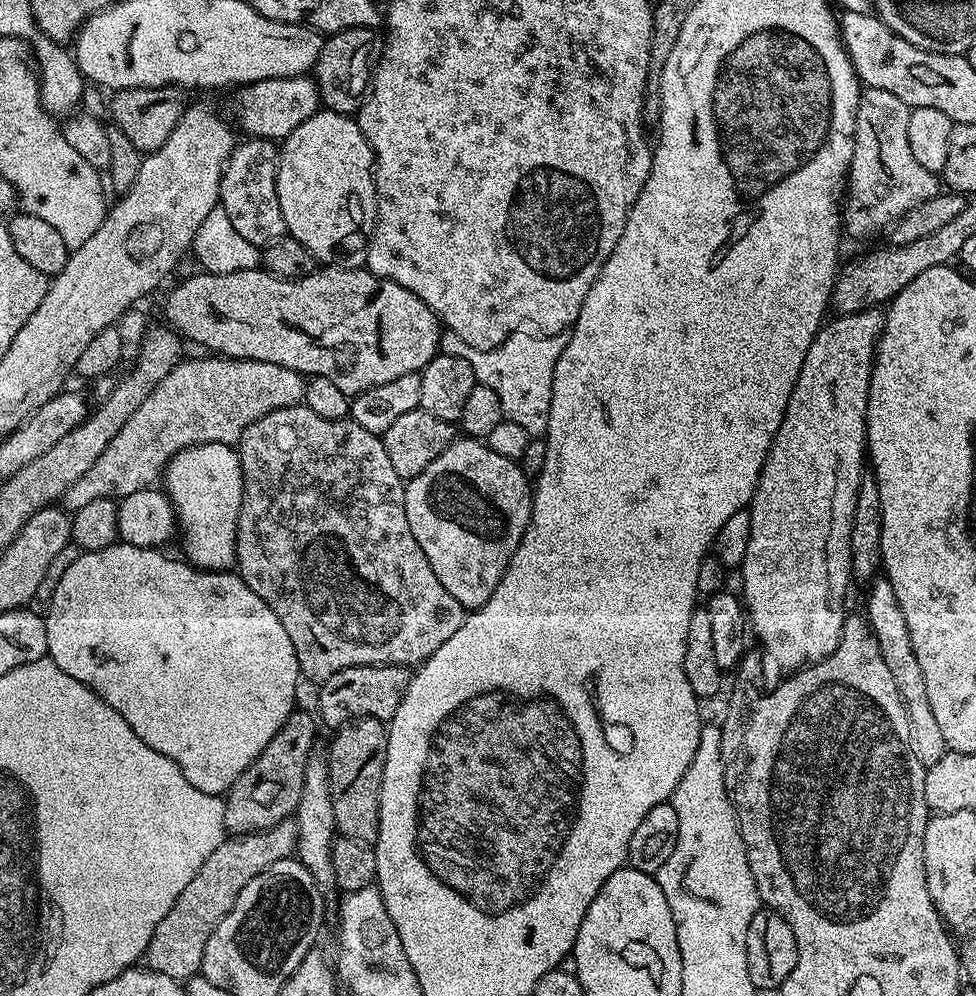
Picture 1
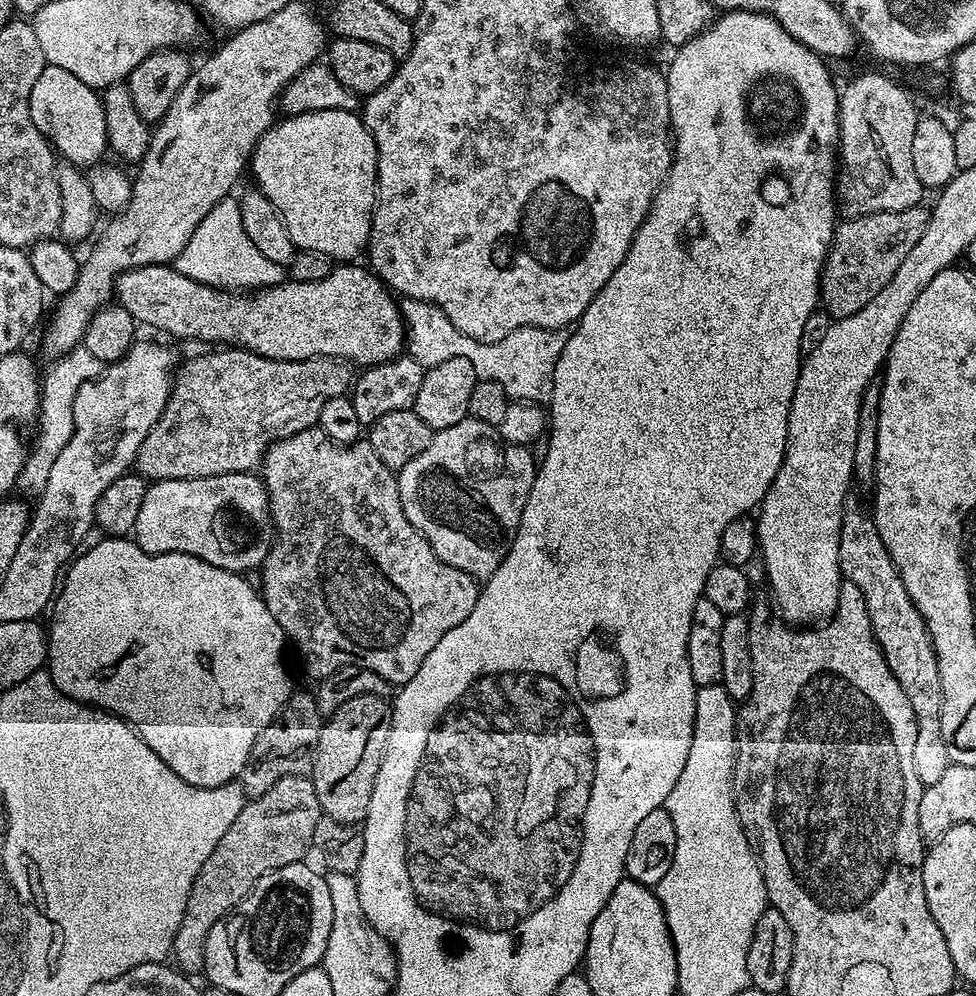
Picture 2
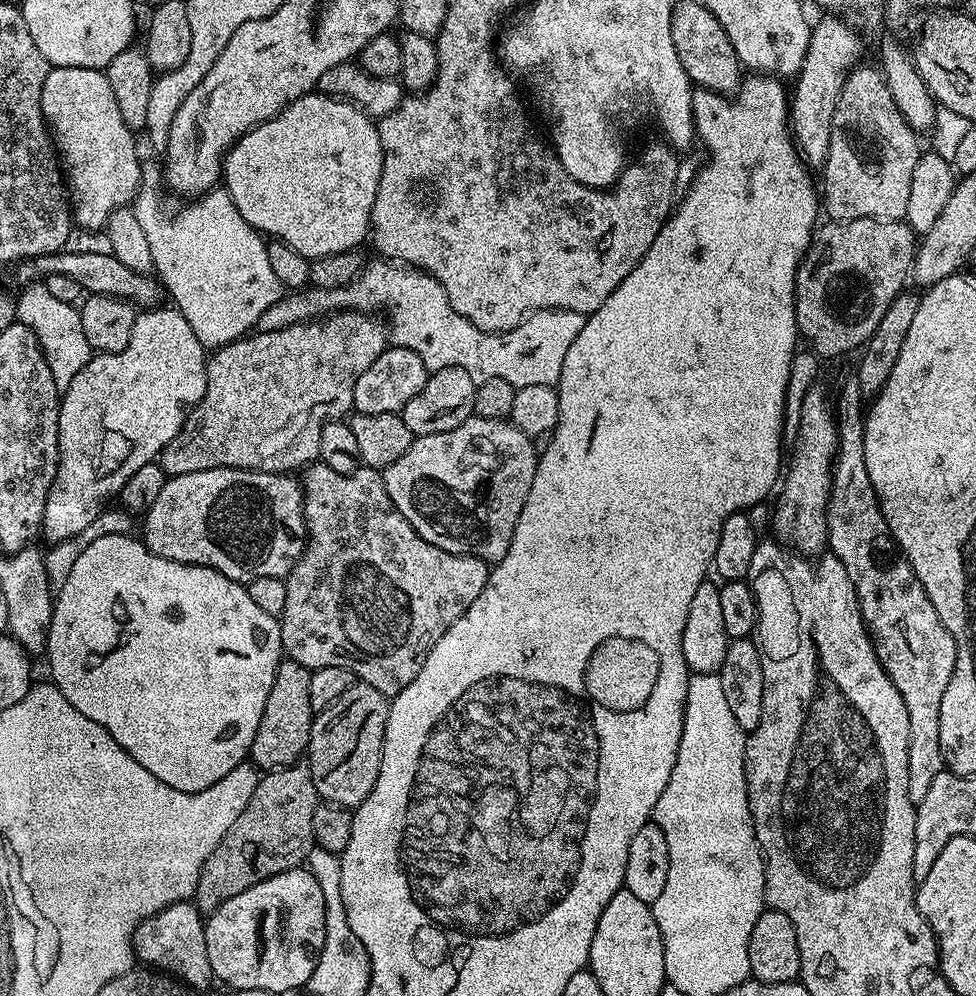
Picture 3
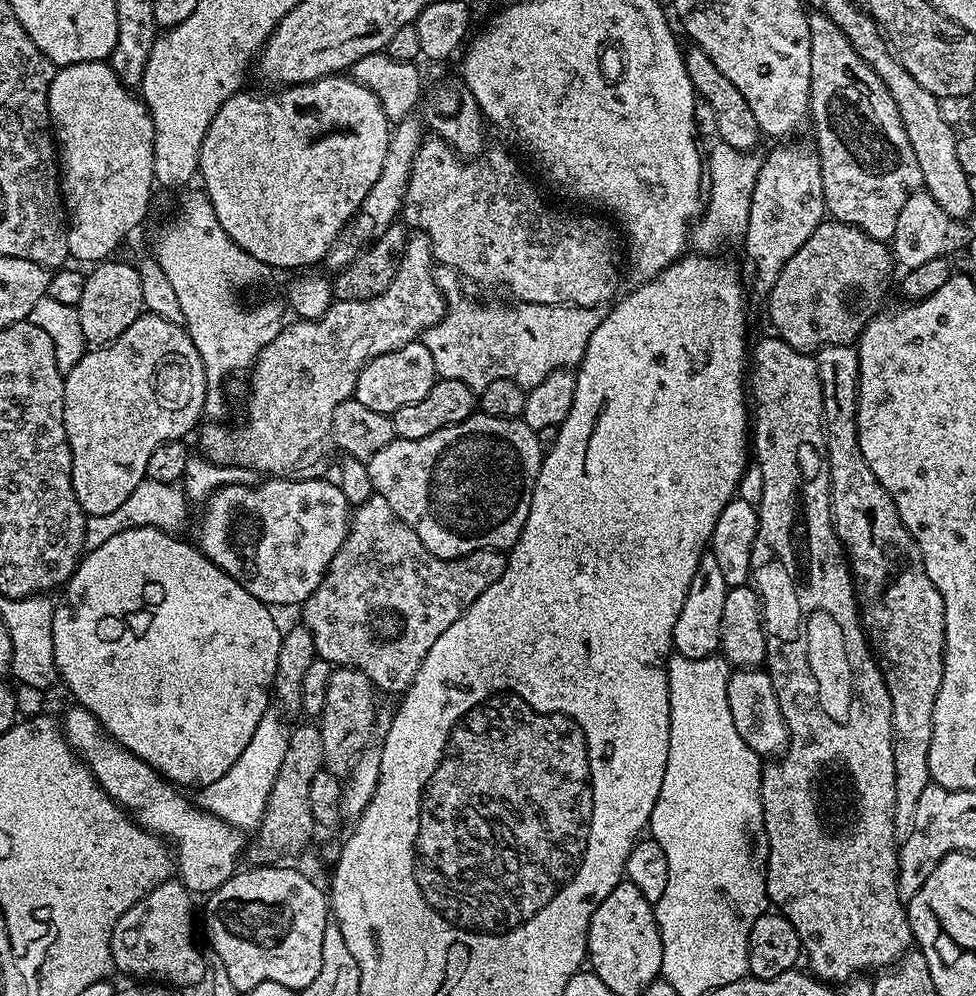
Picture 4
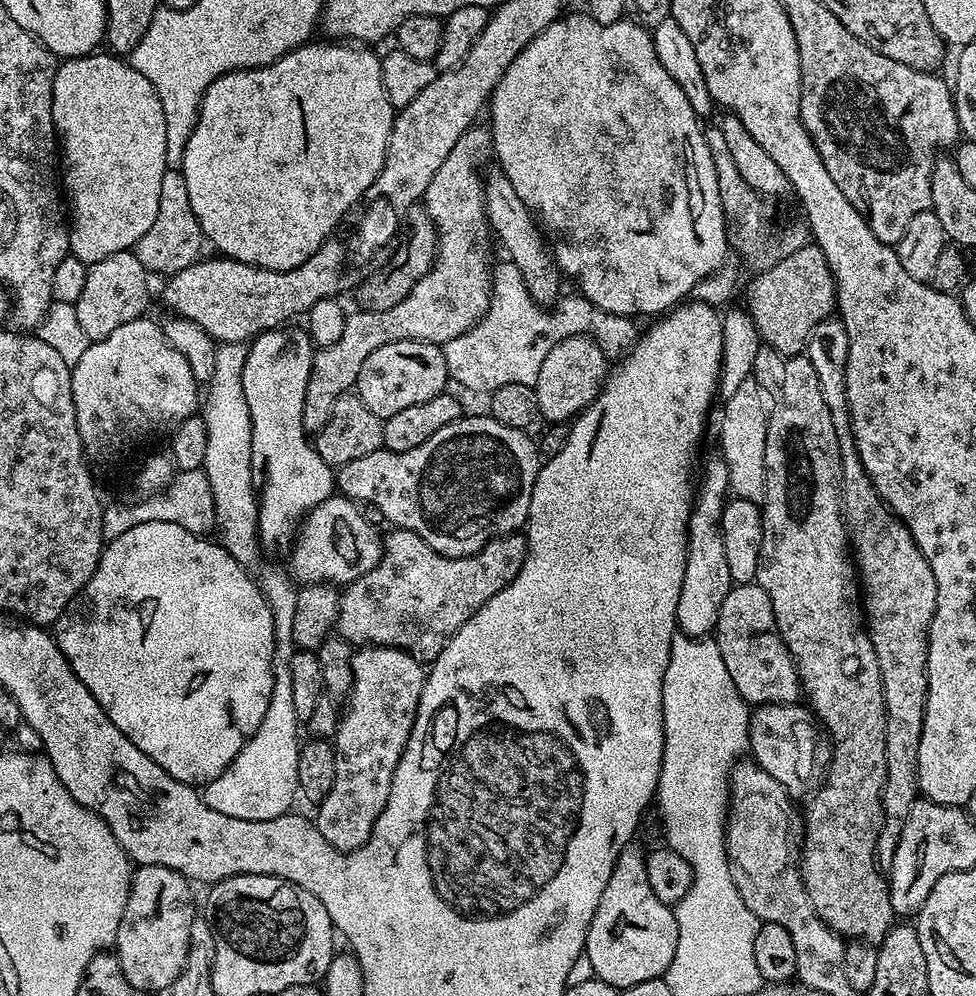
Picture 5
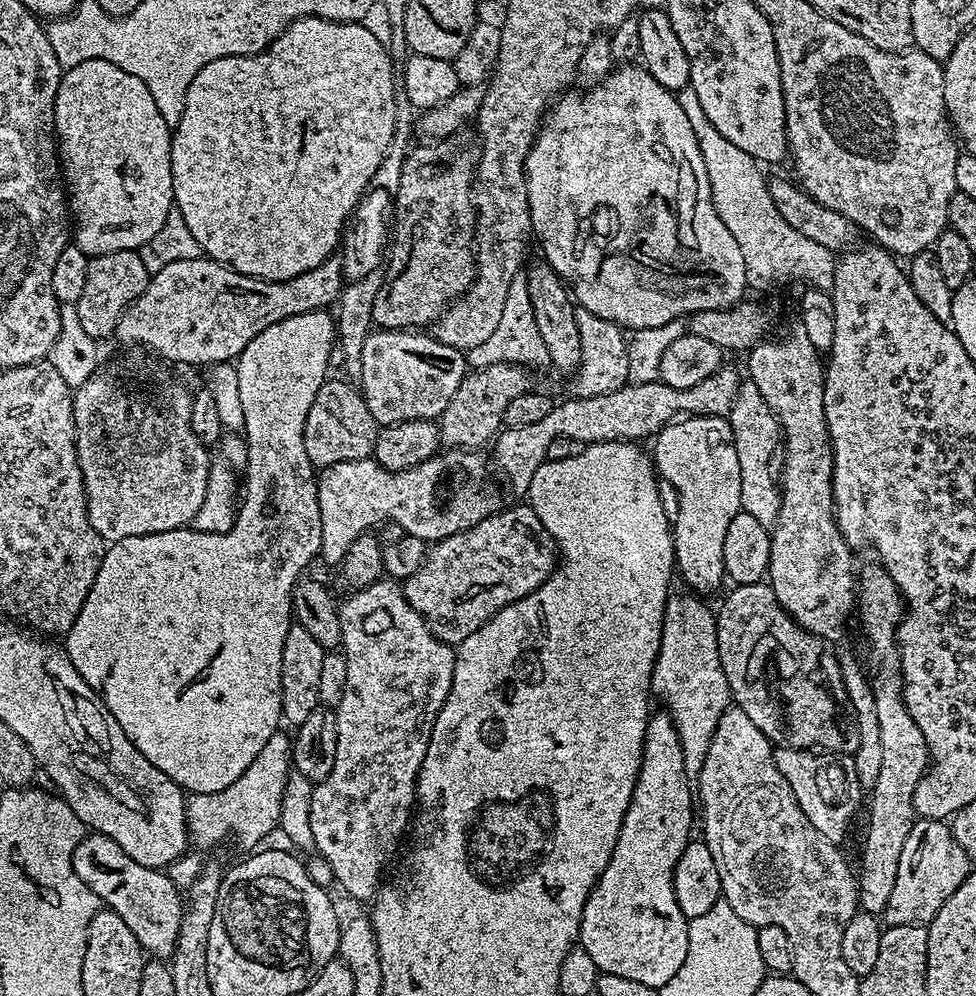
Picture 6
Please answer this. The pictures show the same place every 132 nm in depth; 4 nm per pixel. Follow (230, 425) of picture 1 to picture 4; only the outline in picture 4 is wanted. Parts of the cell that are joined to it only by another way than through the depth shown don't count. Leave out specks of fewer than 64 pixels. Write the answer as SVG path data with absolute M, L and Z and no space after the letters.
M413 231L411 233L407 249L404 257L400 259L400 269L394 278L394 282L390 282L390 286L382 294L378 294L369 300L338 300L333 299L330 310L326 310L326 314L322 314L322 318L317 320L297 319L296 324L289 323L278 334L278 338L274 338L274 342L267 344L256 356L256 362L250 369L252 375L252 389L248 392L248 424L244 424L241 428L223 428L220 422L212 422L208 429L200 436L200 448L205 457L211 460L213 464L227 464L238 468L247 468L253 473L265 472L263 475L268 478L279 478L281 480L319 480L327 477L328 463L332 460L332 452L334 453L334 445L332 443L332 423L334 422L334 410L342 402L353 399L356 383L358 382L358 374L364 369L364 365L369 360L378 358L382 354L386 354L390 350L398 350L402 346L413 343L417 338L423 337L424 329L437 324L444 317L445 303L444 295L438 290L438 286L434 282L434 257L432 254L432 243L428 240L428 235L424 232Z

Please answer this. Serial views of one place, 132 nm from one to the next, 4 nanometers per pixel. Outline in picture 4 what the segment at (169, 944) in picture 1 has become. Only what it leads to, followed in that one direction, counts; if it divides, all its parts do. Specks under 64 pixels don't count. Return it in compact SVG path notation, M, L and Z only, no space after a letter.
M304 722L293 727L288 734L286 758L282 758L282 770L278 770L278 778L274 778L274 790L270 790L268 805L264 811L264 819L255 829L256 841L251 841L251 863L256 866L276 866L287 856L296 856L312 840L312 828L317 827L316 819L310 810L310 782L314 782L314 774L324 768L324 751L322 750L322 734L319 727L312 722Z

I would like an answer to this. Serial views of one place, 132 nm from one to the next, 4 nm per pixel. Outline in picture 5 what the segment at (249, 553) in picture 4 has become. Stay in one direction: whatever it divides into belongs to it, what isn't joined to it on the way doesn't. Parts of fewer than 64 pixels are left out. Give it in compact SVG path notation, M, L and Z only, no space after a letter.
M333 494L322 503L315 504L309 512L301 519L298 525L300 541L292 548L292 572L290 576L293 581L305 584L327 584L331 582L336 586L347 586L362 574L374 570L374 566L380 564L384 553L384 542L380 528L370 526L366 522L363 511L353 501L343 494Z

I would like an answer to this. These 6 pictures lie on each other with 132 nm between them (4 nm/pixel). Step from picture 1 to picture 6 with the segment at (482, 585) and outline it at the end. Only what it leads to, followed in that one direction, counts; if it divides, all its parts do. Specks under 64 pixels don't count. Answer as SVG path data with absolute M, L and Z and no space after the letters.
M452 446L447 450L437 451L426 462L401 472L386 470L374 458L355 460L354 462L338 462L334 466L323 469L316 482L318 494L318 510L322 518L322 546L319 559L332 566L339 566L346 550L358 537L365 535L375 524L383 520L393 520L398 527L409 536L418 536L425 542L435 542L450 534L458 534L478 522L482 518L500 511L502 501L488 477L488 464L480 457L481 453L463 446Z

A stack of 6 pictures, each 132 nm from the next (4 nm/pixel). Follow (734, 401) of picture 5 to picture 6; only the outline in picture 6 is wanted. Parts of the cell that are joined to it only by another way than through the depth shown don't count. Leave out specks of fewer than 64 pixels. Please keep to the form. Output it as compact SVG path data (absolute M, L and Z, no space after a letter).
M750 382L741 383L738 394L734 398L732 411L728 413L728 425L734 434L734 450L738 450L738 466L742 470L742 502L740 507L746 514L753 516L762 526L771 529L773 522L778 518L780 509L780 465L782 463L782 433L776 416L770 410L770 406L762 398L758 386Z

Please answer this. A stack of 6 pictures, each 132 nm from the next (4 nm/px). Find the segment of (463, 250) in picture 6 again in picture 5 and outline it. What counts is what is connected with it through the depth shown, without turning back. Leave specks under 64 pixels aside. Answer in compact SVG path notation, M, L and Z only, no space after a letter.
M413 206L407 209L408 225L402 228L404 241L392 252L392 257L381 266L377 272L372 272L360 284L356 292L356 300L365 312L381 312L390 310L390 306L398 306L410 290L414 290L416 283L428 272L431 272L433 264L436 263L436 227L423 207Z

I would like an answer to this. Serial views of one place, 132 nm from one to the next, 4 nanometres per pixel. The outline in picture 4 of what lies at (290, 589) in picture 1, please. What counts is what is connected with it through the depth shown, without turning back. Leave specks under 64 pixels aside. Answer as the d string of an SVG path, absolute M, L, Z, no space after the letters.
M373 494L369 500L355 505L355 507L351 509L348 536L342 542L338 554L334 554L334 558L330 562L330 566L318 586L318 590L314 590L314 594L310 594L310 598L304 600L302 605L304 620L302 620L302 624L303 627L310 630L310 634L314 638L316 655L319 659L333 666L362 670L362 674L366 674L366 678L370 678L373 688L379 690L381 693L397 692L397 694L403 694L407 692L409 686L414 682L414 674L418 674L418 670L422 666L426 654L430 654L430 646L434 646L434 642L438 642L438 638L442 638L442 634L446 630L450 630L450 626L454 626L456 619L460 617L490 585L498 582L498 578L502 578L502 574L506 570L507 561L507 555L499 548L474 550L465 556L456 557L455 560L444 560L441 556L430 554L430 550L426 550L426 546L422 546L418 534L414 534L414 530L410 526L406 526L406 522L402 522L396 517L394 510L390 510L390 502L386 502L386 498Z

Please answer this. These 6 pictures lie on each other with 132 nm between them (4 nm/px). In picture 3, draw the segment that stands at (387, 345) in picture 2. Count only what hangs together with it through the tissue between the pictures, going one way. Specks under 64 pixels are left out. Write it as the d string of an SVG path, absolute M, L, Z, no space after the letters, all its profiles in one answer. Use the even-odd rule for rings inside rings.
M69 250L52 253L51 256L38 256L31 262L19 265L25 281L32 282L37 278L47 278L54 274L62 274L74 278L78 286L93 296L117 296L136 306L156 306L161 303L162 288L151 275L136 273L128 269L108 250L103 252L68 252ZM153 280L153 281L152 281ZM144 304L144 305L140 305Z

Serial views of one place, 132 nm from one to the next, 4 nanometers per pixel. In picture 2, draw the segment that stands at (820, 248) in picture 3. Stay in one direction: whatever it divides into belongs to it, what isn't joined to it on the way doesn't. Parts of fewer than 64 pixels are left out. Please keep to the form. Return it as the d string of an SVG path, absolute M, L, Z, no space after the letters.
M917 206L897 212L853 216L837 223L824 260L824 271L820 273L819 303L829 312L829 317L841 320L850 314L858 314L858 310L890 282L894 270L906 262L906 254L910 254L918 238L922 238L928 213L927 207Z

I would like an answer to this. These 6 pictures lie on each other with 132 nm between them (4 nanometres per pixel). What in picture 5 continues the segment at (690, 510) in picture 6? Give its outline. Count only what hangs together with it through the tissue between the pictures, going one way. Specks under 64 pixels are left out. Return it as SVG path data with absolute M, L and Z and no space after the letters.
M723 458L703 461L704 477L699 477L698 491L694 496L692 513L688 519L688 557L686 558L686 574L682 578L682 594L678 594L678 614L676 622L679 631L686 636L707 637L715 629L718 622L720 604L726 599L726 594L733 588L730 569L726 566L726 549L722 546L722 510L729 499L728 471Z

